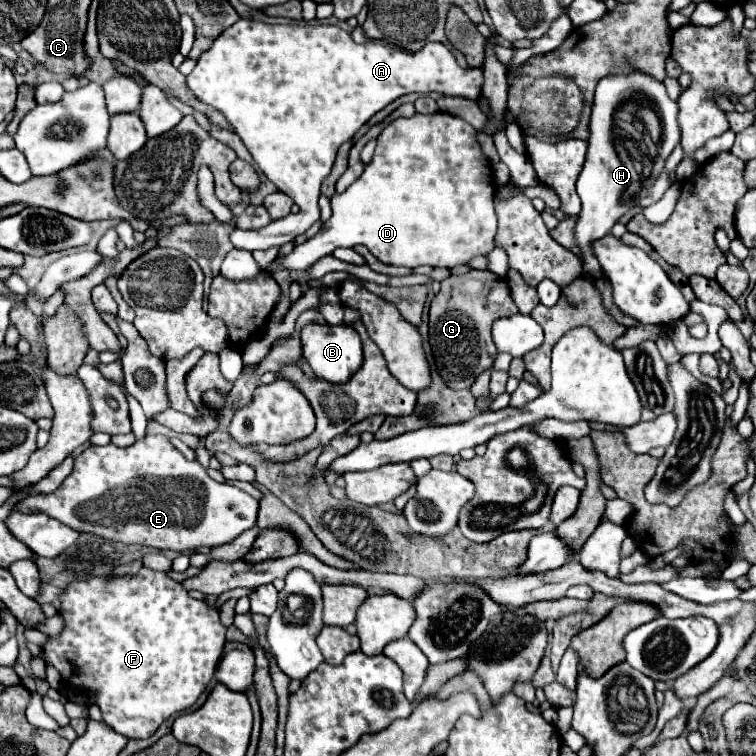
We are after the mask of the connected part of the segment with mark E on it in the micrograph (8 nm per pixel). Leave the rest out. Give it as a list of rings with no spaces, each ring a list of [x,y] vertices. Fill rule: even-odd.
[[[146,435],[144,439],[136,441],[134,445],[126,447],[126,449],[118,449],[114,447],[112,443],[106,445],[106,447],[88,447],[84,449],[78,457],[76,457],[76,463],[74,463],[74,471],[68,475],[68,479],[64,479],[64,485],[60,485],[60,489],[56,489],[56,493],[38,493],[38,495],[30,495],[22,501],[18,501],[14,505],[12,511],[22,511],[22,513],[44,513],[48,517],[54,517],[58,521],[62,521],[64,525],[80,531],[80,533],[94,533],[98,537],[104,537],[108,541],[118,541],[118,543],[126,543],[126,545],[146,545],[146,547],[152,547],[152,549],[158,549],[158,551],[178,551],[178,553],[184,553],[184,551],[194,551],[198,547],[216,547],[216,545],[224,545],[224,543],[230,543],[234,541],[242,531],[250,529],[256,525],[256,515],[258,515],[258,501],[254,497],[250,497],[248,493],[244,493],[242,489],[230,485],[230,483],[216,483],[214,479],[208,477],[208,473],[204,471],[204,467],[200,465],[200,461],[188,461],[170,441],[168,437],[164,435]]]

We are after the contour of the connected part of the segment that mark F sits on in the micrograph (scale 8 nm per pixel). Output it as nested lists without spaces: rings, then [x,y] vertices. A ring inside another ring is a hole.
[[[146,567],[134,577],[92,577],[68,585],[62,595],[60,615],[66,627],[60,637],[44,645],[44,661],[54,665],[70,687],[96,691],[102,719],[130,739],[154,735],[164,719],[192,707],[212,681],[226,643],[226,627],[220,623],[218,611],[206,607],[204,601],[188,597],[186,589],[178,581],[168,579],[166,573]]]

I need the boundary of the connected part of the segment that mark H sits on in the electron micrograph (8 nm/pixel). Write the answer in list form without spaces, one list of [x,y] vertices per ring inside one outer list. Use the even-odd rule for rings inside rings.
[[[634,67],[626,73],[606,75],[598,81],[590,115],[586,161],[576,181],[578,195],[582,199],[582,211],[576,223],[576,241],[582,251],[586,275],[594,279],[602,275],[602,267],[594,257],[590,243],[608,235],[612,225],[650,193],[654,181],[664,169],[664,161],[680,143],[678,113],[678,103],[668,97],[664,83]]]

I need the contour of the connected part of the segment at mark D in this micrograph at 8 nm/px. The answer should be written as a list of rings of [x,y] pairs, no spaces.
[[[450,113],[422,115],[394,119],[378,137],[378,145],[372,161],[364,167],[364,173],[344,193],[334,195],[332,217],[322,223],[318,235],[308,239],[304,245],[294,247],[290,255],[278,259],[276,265],[290,269],[308,269],[324,255],[330,255],[336,247],[366,245],[368,251],[388,265],[402,267],[458,267],[478,255],[486,255],[494,249],[496,235],[496,213],[494,213],[494,183],[492,167],[480,149],[476,129],[462,117]]]

